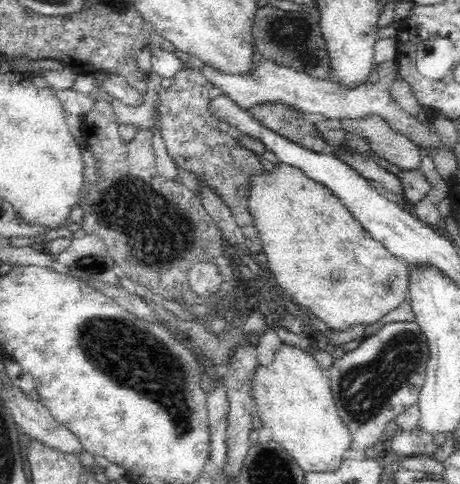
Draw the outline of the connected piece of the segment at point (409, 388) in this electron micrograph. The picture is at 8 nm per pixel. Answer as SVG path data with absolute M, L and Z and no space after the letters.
M414 320L386 323L372 336L362 339L356 349L334 362L327 374L335 407L351 432L351 448L374 447L384 437L386 424L417 404L428 360L427 338Z

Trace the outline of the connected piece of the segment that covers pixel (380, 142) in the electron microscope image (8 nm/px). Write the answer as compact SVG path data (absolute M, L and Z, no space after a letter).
M378 116L364 120L346 120L342 124L345 132L356 132L370 141L371 151L390 164L398 166L400 171L413 171L420 168L421 150L398 131L392 130Z

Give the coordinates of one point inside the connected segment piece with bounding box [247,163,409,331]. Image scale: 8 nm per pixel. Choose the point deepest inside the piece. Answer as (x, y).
(320, 255)

